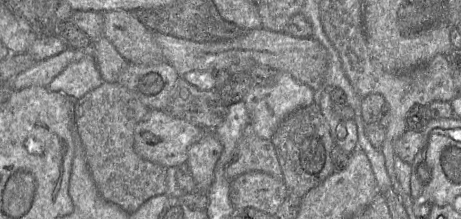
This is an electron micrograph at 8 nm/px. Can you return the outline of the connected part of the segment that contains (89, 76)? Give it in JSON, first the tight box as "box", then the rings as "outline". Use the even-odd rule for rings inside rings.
{"box":[47,54,104,101],"outline":[[[93,54],[67,65],[47,86],[50,91],[60,92],[73,101],[99,87],[104,81],[100,76]]]}

